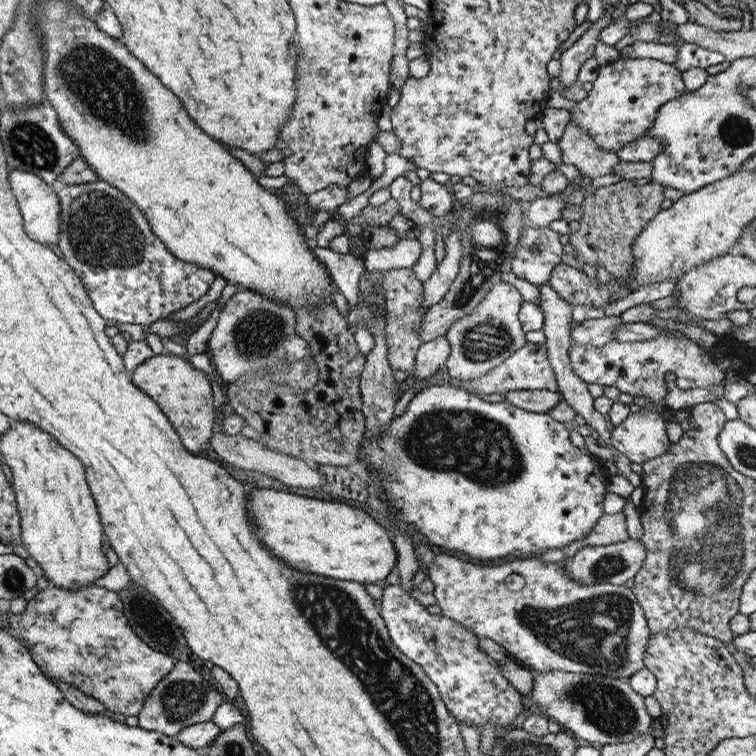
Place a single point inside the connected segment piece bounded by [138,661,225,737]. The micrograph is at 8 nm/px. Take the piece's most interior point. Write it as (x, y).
(183, 697)

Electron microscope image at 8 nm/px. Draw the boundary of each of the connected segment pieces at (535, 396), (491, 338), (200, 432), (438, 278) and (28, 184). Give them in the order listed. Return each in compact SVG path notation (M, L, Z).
M516 390L516 392L506 392L504 395L504 401L525 411L540 414L550 412L563 399L560 391L550 390Z
M500 281L466 316L452 324L445 334L450 341L450 355L445 364L451 377L476 379L526 344L526 332L518 316L523 301L518 287Z
M173 353L156 354L130 372L132 382L146 392L169 418L181 444L192 454L210 446L215 427L214 394L205 373Z
M454 213L454 231L445 240L445 256L442 261L437 264L435 271L424 284L424 301L422 308L429 309L430 306L440 302L456 275L460 271L460 261L462 261L462 244L460 244L460 236L458 228L458 214Z
M20 169L9 171L9 182L11 191L16 197L20 214L24 222L24 231L32 239L40 241L45 245L51 246L52 243L58 244L60 226L60 200L54 187L46 184L40 177L32 172L24 172Z

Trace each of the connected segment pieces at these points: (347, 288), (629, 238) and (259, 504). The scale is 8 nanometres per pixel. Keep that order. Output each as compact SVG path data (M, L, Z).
M318 247L318 250L320 252L314 254L328 266L330 276L348 301L347 306L354 308L360 301L358 284L360 276L365 272L365 261L352 254L334 252L328 247Z
M641 178L634 180L622 180L609 186L602 186L588 195L582 206L582 216L578 219L578 230L570 232L565 240L575 249L576 260L586 262L594 268L602 266L606 268L613 278L626 280L632 274L634 266L633 247L636 236L639 236L644 227L653 220L654 216L661 211L660 204L664 202L664 187L652 178Z
M253 486L253 488L249 492L249 513L252 515L252 521L254 521L254 525L258 527L256 530L256 535L258 535L258 539L260 539L260 543L264 543L264 547L268 547L268 551L270 553L274 553L276 557L280 557L282 561L286 561L289 566L300 570L301 572L305 572L308 574L320 574L321 576L328 576L332 579L337 580L346 580L346 581L354 581L358 583L377 583L381 584L384 582L384 579L394 571L394 567L397 566L398 555L396 554L397 550L395 549L394 543L388 537L386 533L386 528L381 526L376 520L365 512L364 510L360 510L360 508L353 508L348 503L342 503L337 501L331 501L329 499L316 499L316 498L308 498L306 496L298 496L296 494L291 494L286 491L277 491L276 489L270 488L257 488Z

